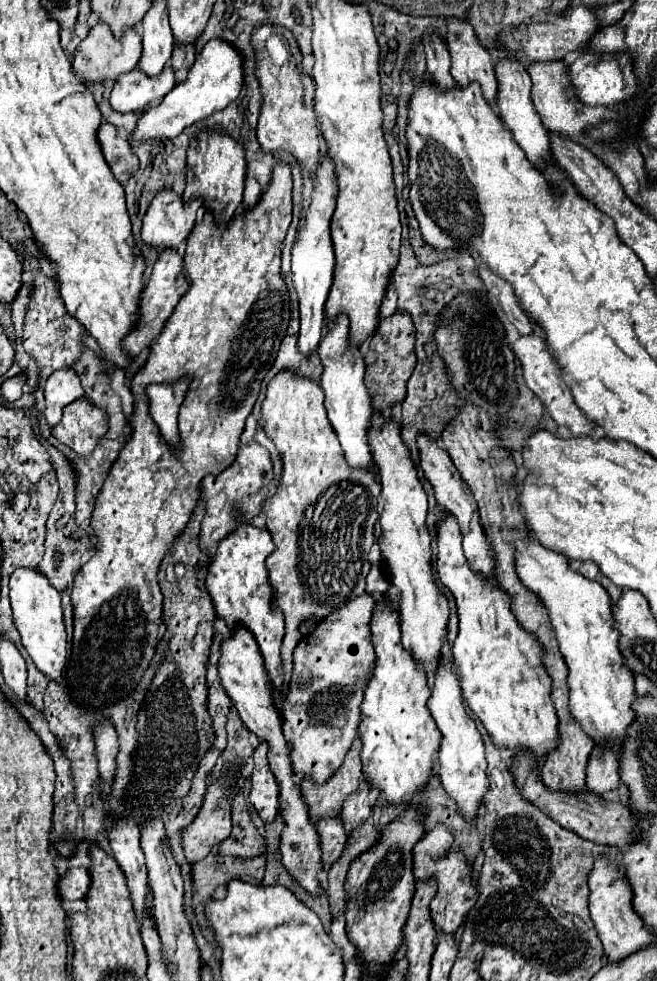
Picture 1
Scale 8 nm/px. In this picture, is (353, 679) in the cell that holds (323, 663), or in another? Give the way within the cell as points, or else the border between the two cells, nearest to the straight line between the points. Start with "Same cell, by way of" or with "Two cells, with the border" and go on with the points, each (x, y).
Same cell, by way of (338, 678)

